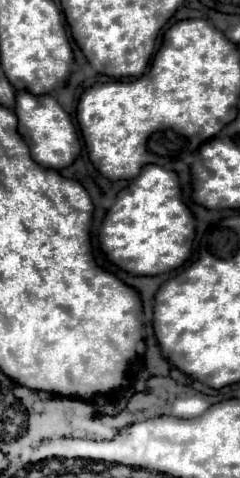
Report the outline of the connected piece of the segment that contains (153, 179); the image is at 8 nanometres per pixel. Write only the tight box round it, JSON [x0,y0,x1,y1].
[100,165,196,275]

